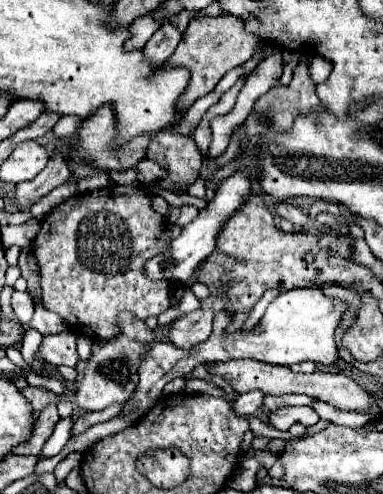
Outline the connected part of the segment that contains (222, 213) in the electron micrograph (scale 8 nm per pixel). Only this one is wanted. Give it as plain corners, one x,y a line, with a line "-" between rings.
236,172
234,176
226,178
220,188
216,190
216,198
208,204
208,208
200,210
200,214
182,228
180,236
176,236
170,246
150,258
146,264
144,264
144,272
150,280
168,280
172,284
188,284
192,280
192,274
196,270
196,266
214,252
214,246
216,246
216,236
218,232
222,230
222,224
228,220
228,216
232,212
236,212
240,206
242,206
242,200
250,194
250,180
248,180
248,174
246,172

